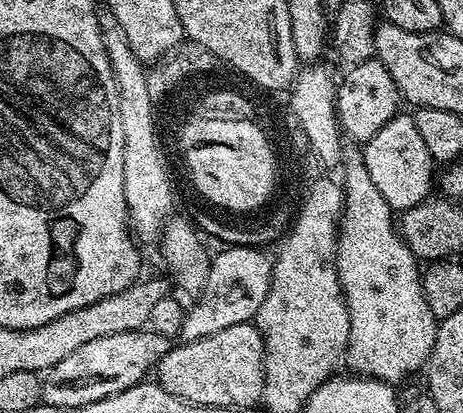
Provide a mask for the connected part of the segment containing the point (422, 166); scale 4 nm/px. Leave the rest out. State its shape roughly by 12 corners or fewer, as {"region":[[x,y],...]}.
{"region":[[413,114],[365,140],[368,177],[391,211],[431,198],[436,164]]}

